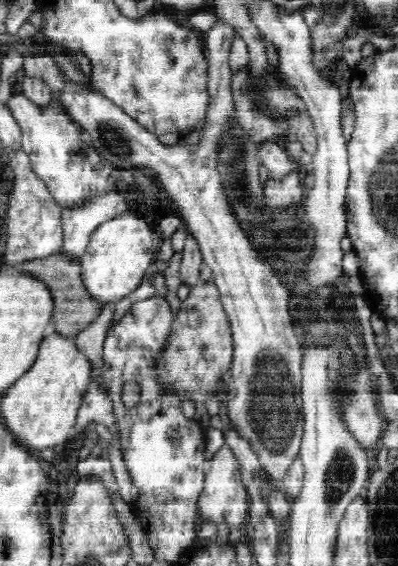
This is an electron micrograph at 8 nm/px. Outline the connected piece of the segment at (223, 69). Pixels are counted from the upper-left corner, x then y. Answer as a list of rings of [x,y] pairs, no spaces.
[[[217,21],[213,26],[212,29],[209,29],[207,32],[203,33],[203,45],[205,48],[205,55],[206,59],[208,60],[208,94],[210,94],[210,99],[208,99],[208,110],[207,110],[207,125],[205,126],[204,133],[202,133],[202,139],[200,139],[200,143],[198,145],[178,145],[178,149],[174,149],[174,147],[164,147],[163,143],[158,143],[160,137],[153,135],[153,133],[148,132],[142,125],[139,125],[136,120],[134,120],[130,115],[124,113],[124,110],[120,108],[119,105],[114,105],[112,101],[110,101],[107,97],[104,97],[102,93],[98,93],[97,91],[88,91],[88,89],[82,89],[82,87],[78,87],[78,84],[72,85],[68,79],[66,79],[66,75],[56,67],[56,63],[54,63],[54,59],[50,59],[50,57],[42,57],[42,55],[24,55],[23,56],[23,68],[24,73],[28,77],[39,77],[40,79],[44,80],[44,83],[48,84],[48,88],[50,88],[50,92],[54,95],[53,99],[58,99],[60,105],[65,110],[65,113],[69,115],[71,120],[75,122],[78,126],[82,129],[86,130],[89,133],[90,137],[92,138],[90,146],[107,162],[109,162],[112,166],[115,166],[117,170],[122,169],[131,169],[136,167],[148,167],[153,170],[153,172],[158,173],[160,175],[160,182],[164,186],[163,190],[168,192],[168,195],[174,197],[176,199],[175,203],[178,203],[179,211],[183,216],[183,219],[186,219],[184,224],[186,225],[186,229],[189,234],[191,234],[195,240],[198,242],[198,246],[200,247],[200,252],[203,256],[203,263],[208,265],[208,267],[212,268],[213,273],[213,280],[218,288],[218,291],[221,295],[221,302],[223,303],[223,308],[225,309],[226,315],[228,316],[228,320],[230,320],[230,329],[232,330],[232,337],[233,337],[233,362],[231,363],[231,367],[228,371],[228,403],[226,407],[226,413],[220,416],[219,414],[216,416],[211,417],[211,427],[212,429],[223,428],[226,423],[234,424],[234,428],[236,428],[236,432],[240,434],[240,436],[244,437],[245,440],[248,440],[248,444],[252,448],[252,451],[258,456],[261,463],[261,471],[263,473],[264,480],[266,482],[271,483],[280,483],[283,481],[284,477],[286,477],[286,471],[290,469],[290,465],[292,465],[292,461],[296,459],[299,455],[299,451],[301,448],[301,441],[303,435],[303,402],[301,399],[301,377],[302,377],[302,357],[303,357],[303,346],[301,345],[300,337],[296,332],[296,322],[292,321],[292,316],[290,315],[290,311],[288,311],[288,301],[290,301],[290,291],[280,283],[280,279],[278,279],[278,275],[274,277],[274,279],[266,279],[266,277],[272,277],[270,275],[270,271],[268,271],[269,267],[266,267],[268,263],[260,262],[256,251],[252,248],[251,241],[248,239],[248,236],[245,234],[245,231],[241,228],[241,225],[237,222],[237,219],[234,217],[232,213],[231,207],[227,204],[226,195],[224,195],[224,179],[223,176],[219,174],[218,170],[216,170],[217,162],[218,162],[218,139],[228,131],[228,127],[234,123],[234,117],[236,117],[236,111],[234,109],[234,99],[232,98],[232,88],[230,85],[230,81],[232,80],[232,70],[229,64],[229,53],[232,45],[232,41],[234,41],[234,37],[236,37],[236,30],[228,23]]]

